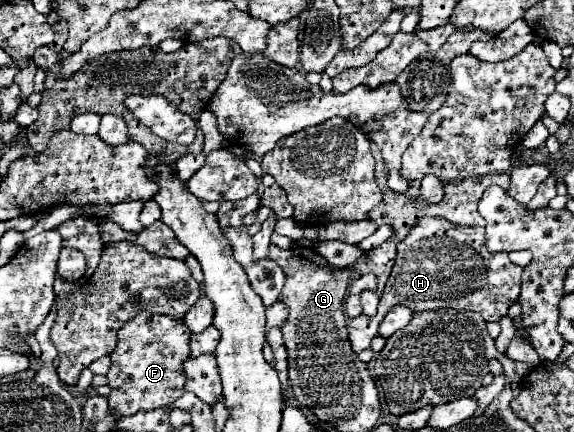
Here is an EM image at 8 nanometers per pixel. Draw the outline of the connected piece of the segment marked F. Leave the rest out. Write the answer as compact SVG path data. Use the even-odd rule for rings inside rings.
M140 312L130 322L126 322L124 328L118 330L118 344L114 352L110 354L112 366L106 374L108 384L112 388L108 396L110 408L118 412L120 416L130 416L130 414L136 414L138 410L156 410L178 400L184 394L182 392L182 360L190 356L188 342L190 342L190 334L186 332L186 324L182 324L182 320L172 320L170 316Z

